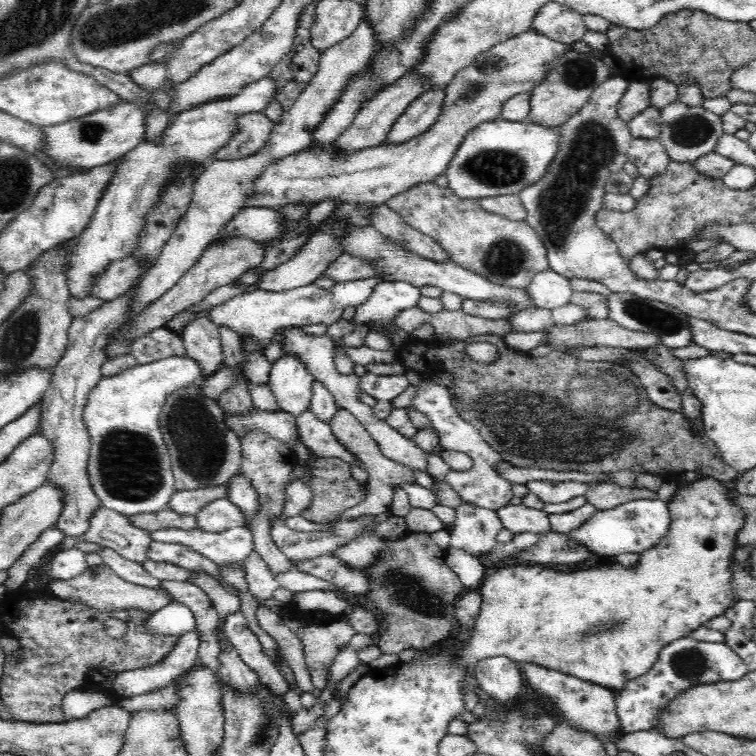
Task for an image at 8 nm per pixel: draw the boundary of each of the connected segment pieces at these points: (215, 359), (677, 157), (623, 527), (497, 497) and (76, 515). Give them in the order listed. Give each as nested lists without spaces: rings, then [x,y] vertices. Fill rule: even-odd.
[[[200,312],[180,333],[187,356],[200,363],[202,376],[211,375],[225,362],[219,328],[208,313]]]
[[[676,101],[662,108],[660,116],[662,122],[660,122],[661,131],[658,137],[671,161],[692,162],[714,151],[718,139],[725,133],[721,115],[710,112],[706,105],[688,106]]]
[[[635,500],[616,508],[598,510],[580,528],[569,532],[569,538],[583,544],[599,556],[614,556],[624,552],[642,553],[656,546],[670,530],[670,509],[663,500]]]
[[[430,378],[423,380],[416,385],[418,392],[412,400],[412,408],[426,415],[431,422],[431,426],[439,435],[439,443],[444,450],[451,450],[468,454],[473,460],[473,466],[466,472],[459,470],[450,470],[448,476],[444,477],[447,483],[456,493],[461,496],[464,503],[472,503],[485,509],[497,510],[506,506],[513,497],[512,484],[506,479],[499,476],[494,470],[494,464],[504,462],[504,456],[500,452],[494,450],[486,440],[480,435],[480,431],[466,422],[460,414],[454,410],[453,396],[450,390],[445,386],[440,386],[433,382]]]
[[[142,279],[139,281],[139,284],[130,291],[126,292],[124,296],[120,296],[120,298],[116,298],[116,300],[110,300],[106,301],[106,304],[104,306],[100,306],[98,310],[94,310],[92,314],[88,314],[88,316],[80,316],[73,318],[72,324],[69,328],[69,342],[67,345],[67,350],[62,356],[62,359],[60,359],[53,370],[52,380],[50,380],[50,386],[48,386],[48,390],[44,392],[43,398],[42,398],[42,412],[40,412],[40,426],[39,426],[39,432],[44,434],[44,436],[48,437],[50,441],[52,441],[52,445],[54,445],[54,460],[52,460],[52,464],[50,466],[50,472],[48,472],[48,480],[50,480],[57,488],[61,488],[61,490],[64,490],[64,506],[62,506],[62,514],[60,514],[58,520],[57,520],[57,529],[61,530],[65,536],[84,536],[86,532],[88,532],[88,528],[90,528],[90,517],[92,516],[92,513],[94,511],[97,511],[98,507],[101,507],[101,500],[96,496],[96,493],[94,493],[93,487],[91,486],[91,481],[89,480],[89,474],[87,471],[88,466],[88,458],[89,454],[91,452],[91,442],[90,442],[90,435],[88,435],[88,429],[86,429],[86,425],[84,425],[84,419],[82,419],[82,416],[84,414],[84,408],[86,406],[86,403],[88,402],[88,394],[96,388],[96,385],[98,382],[100,382],[100,379],[102,377],[101,373],[101,366],[104,364],[104,361],[106,361],[106,344],[108,344],[108,340],[112,338],[113,332],[124,322],[126,322],[127,318],[127,312],[129,311],[129,304],[131,303],[131,298],[133,297],[133,294],[140,290],[140,282],[142,282]]]

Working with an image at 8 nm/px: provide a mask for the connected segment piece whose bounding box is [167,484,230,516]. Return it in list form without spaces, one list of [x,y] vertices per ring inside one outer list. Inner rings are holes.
[[[226,484],[208,489],[176,491],[167,502],[167,508],[184,516],[192,516],[209,502],[215,501],[217,498],[227,498],[228,490],[230,489]]]

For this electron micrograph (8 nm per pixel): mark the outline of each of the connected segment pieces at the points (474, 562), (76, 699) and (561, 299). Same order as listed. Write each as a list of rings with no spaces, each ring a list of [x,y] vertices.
[[[448,547],[445,550],[445,563],[458,575],[465,590],[479,589],[486,567],[481,559],[458,547]]]
[[[89,687],[88,690],[72,690],[64,696],[62,709],[64,716],[72,720],[86,719],[86,716],[94,710],[100,710],[111,706],[112,698],[107,692],[98,692],[95,688]]]
[[[552,270],[536,274],[526,290],[534,305],[548,310],[568,304],[573,292],[569,280]]]

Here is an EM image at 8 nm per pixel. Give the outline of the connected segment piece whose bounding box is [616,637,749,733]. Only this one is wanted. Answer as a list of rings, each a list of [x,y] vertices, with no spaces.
[[[682,637],[669,642],[653,662],[647,673],[633,678],[618,693],[616,715],[623,733],[640,730],[661,730],[660,712],[665,706],[681,698],[689,688],[725,681],[738,681],[748,674],[744,661],[725,642],[700,642]]]

